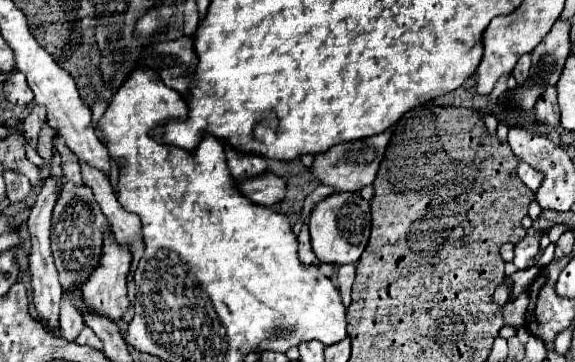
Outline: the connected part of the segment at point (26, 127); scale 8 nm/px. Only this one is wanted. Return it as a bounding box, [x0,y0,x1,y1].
[22,105,46,147]

